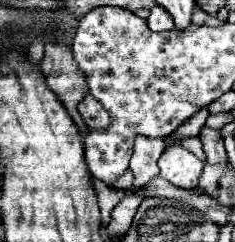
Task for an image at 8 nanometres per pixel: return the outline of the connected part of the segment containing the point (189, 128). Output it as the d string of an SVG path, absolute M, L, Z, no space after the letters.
M204 107L193 115L189 120L180 125L172 134L173 138L179 140L180 138L189 138L192 136L197 136L206 122L207 117L209 116L208 107Z

